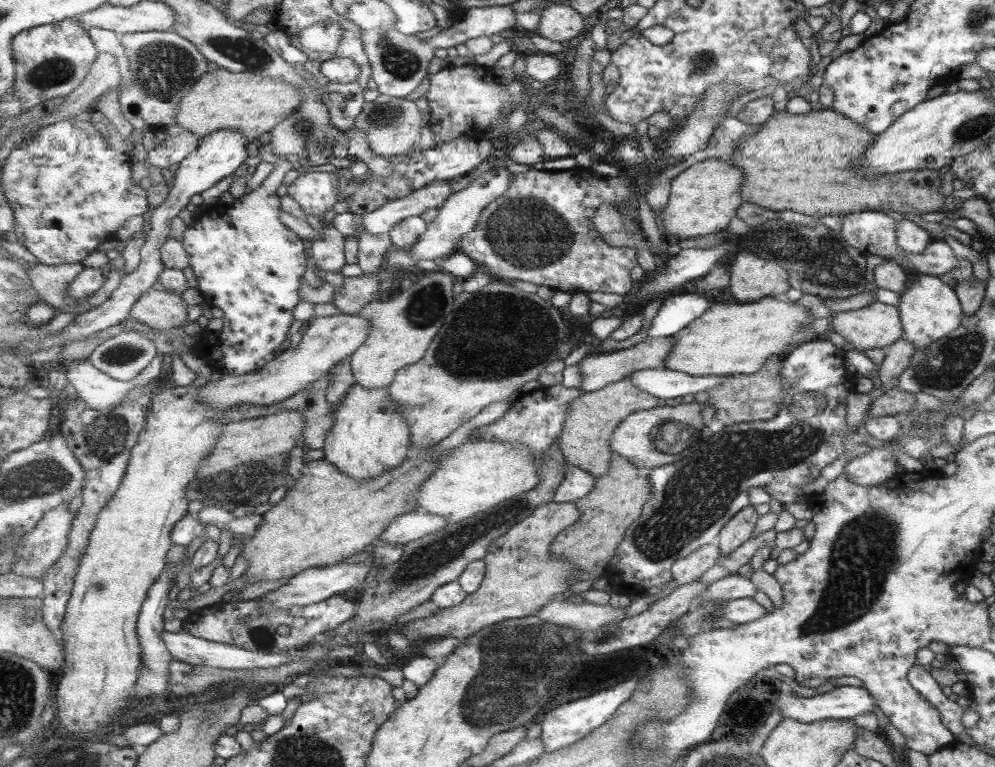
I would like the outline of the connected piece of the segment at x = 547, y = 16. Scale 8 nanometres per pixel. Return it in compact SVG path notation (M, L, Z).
M553 2L541 10L542 23L539 32L543 38L565 43L577 38L585 30L585 19L568 2Z

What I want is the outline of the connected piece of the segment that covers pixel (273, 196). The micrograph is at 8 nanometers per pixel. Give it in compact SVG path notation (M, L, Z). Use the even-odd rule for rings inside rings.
M280 158L279 162L275 164L274 171L260 184L258 188L253 190L251 193L243 195L240 199L236 200L231 206L229 204L217 203L209 211L205 212L205 216L200 218L198 222L193 222L190 228L186 231L184 237L184 248L188 253L190 258L190 265L195 271L197 280L199 281L198 290L201 292L205 303L209 307L218 307L224 312L224 324L221 330L215 332L209 332L205 334L204 339L199 340L193 346L193 352L199 355L203 360L211 364L215 369L226 369L229 375L247 375L250 372L256 371L257 369L262 369L270 360L278 358L280 353L275 353L275 350L279 348L279 344L286 346L289 340L289 326L293 324L293 310L295 306L299 304L299 288L301 288L301 281L299 278L305 274L307 270L307 257L305 255L305 244L303 244L303 239L301 239L296 232L289 229L285 222L280 219L282 211L281 197L279 197L278 190L285 180L285 174L293 169L293 162L289 162L286 158Z

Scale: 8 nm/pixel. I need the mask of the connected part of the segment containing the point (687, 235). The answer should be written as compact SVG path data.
M730 159L705 160L685 170L673 181L668 208L665 209L660 230L671 240L687 240L725 231L737 219L737 211L748 200L741 194L745 172L733 166Z

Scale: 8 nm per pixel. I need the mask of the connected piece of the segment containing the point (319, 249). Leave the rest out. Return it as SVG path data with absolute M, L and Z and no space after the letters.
M331 223L323 230L323 240L312 242L311 253L319 270L339 272L347 264L345 238Z

